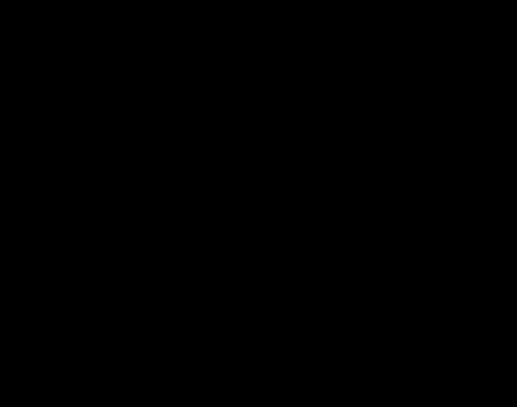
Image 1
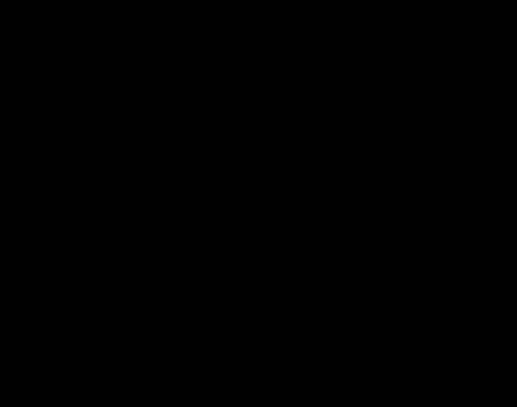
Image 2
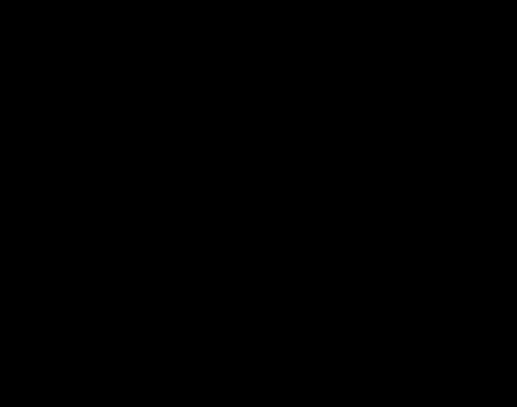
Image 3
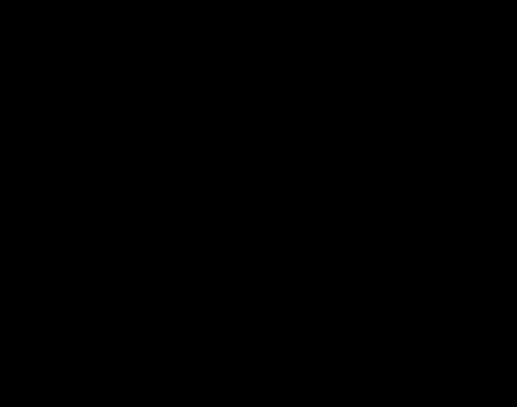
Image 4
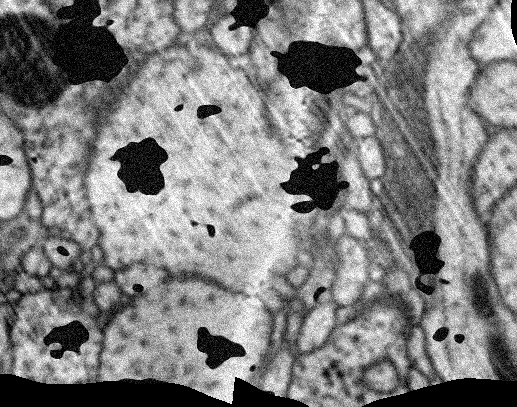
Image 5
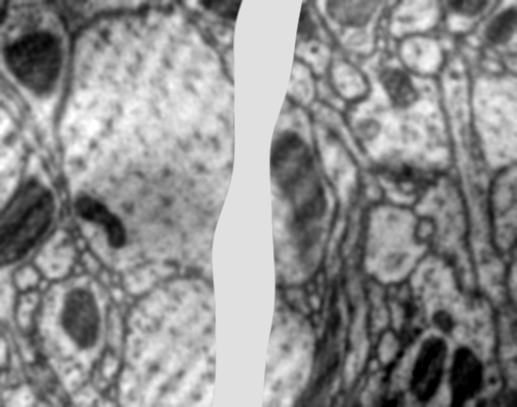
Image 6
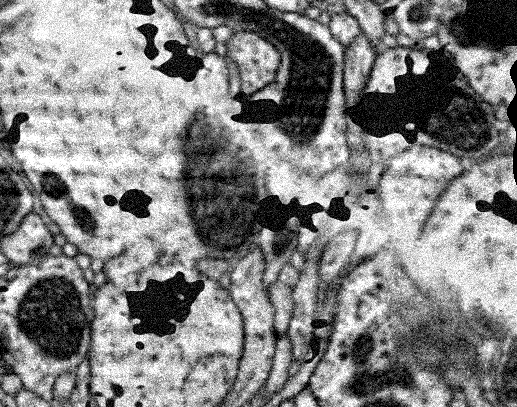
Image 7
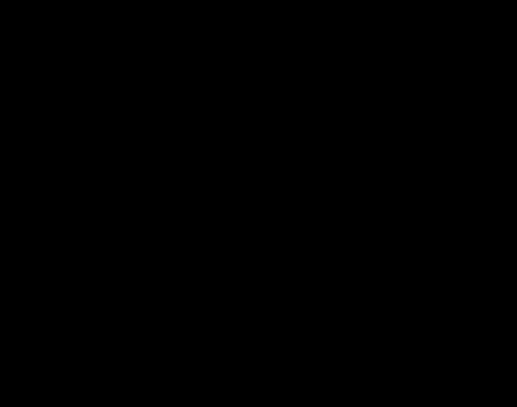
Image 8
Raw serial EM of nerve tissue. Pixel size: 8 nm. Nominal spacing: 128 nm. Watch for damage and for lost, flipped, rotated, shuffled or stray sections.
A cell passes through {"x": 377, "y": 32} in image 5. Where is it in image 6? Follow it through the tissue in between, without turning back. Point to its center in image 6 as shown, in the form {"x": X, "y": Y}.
{"x": 420, "y": 55}

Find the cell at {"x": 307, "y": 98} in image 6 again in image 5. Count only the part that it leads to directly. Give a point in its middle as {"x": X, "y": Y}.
{"x": 232, "y": 35}

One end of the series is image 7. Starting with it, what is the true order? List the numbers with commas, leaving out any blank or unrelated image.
7, 6, 5

